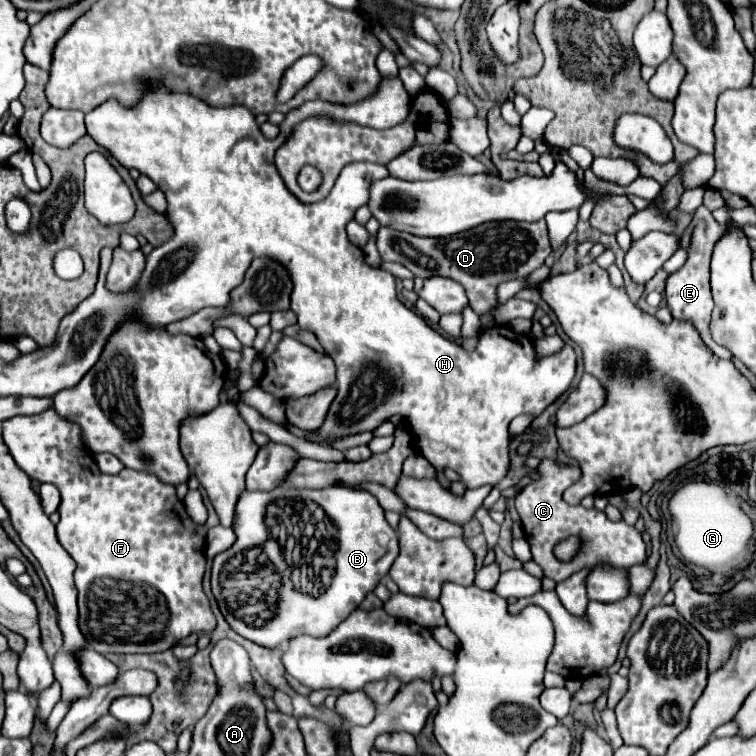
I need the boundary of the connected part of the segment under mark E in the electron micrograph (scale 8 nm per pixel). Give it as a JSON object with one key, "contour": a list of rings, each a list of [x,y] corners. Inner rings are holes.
{"contour":[[[700,206],[694,212],[690,226],[684,230],[684,234],[678,240],[680,248],[684,248],[688,252],[688,260],[678,272],[668,276],[668,280],[666,280],[666,300],[668,300],[668,308],[670,308],[674,318],[692,320],[694,322],[694,326],[698,328],[698,332],[700,332],[700,336],[704,340],[704,344],[714,354],[718,354],[720,358],[732,358],[732,352],[728,348],[716,344],[712,334],[710,334],[710,314],[712,314],[712,308],[714,308],[712,294],[710,294],[710,256],[712,256],[712,248],[718,242],[718,238],[722,236],[722,232],[724,230],[714,220],[714,216],[710,214],[708,208]]]}

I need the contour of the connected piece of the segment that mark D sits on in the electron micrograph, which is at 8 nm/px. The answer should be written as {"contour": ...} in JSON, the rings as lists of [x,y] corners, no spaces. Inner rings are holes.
{"contour":[[[538,220],[538,222],[486,222],[484,226],[476,226],[472,230],[466,230],[464,234],[454,234],[448,238],[418,238],[414,234],[406,234],[394,228],[380,228],[378,236],[376,236],[376,246],[378,252],[382,256],[382,260],[388,262],[398,262],[402,266],[406,266],[414,276],[420,278],[432,278],[432,276],[444,276],[444,278],[454,278],[456,282],[460,282],[470,298],[470,308],[476,314],[484,314],[490,312],[492,308],[496,308],[496,288],[502,282],[508,280],[516,280],[516,278],[526,278],[530,272],[534,272],[536,268],[540,268],[544,264],[544,260],[550,256],[550,242],[548,242],[548,230],[546,230],[546,222]]]}

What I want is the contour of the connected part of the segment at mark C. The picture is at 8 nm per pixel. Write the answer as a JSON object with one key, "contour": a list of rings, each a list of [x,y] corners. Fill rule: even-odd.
{"contour":[[[544,458],[538,472],[540,472],[540,478],[530,482],[516,496],[516,510],[518,510],[522,526],[524,526],[524,536],[530,542],[534,562],[542,566],[544,576],[548,576],[556,582],[562,582],[570,574],[578,572],[580,568],[598,564],[598,562],[608,562],[612,566],[634,566],[634,564],[646,562],[646,558],[648,558],[646,544],[642,540],[642,534],[634,526],[628,526],[626,522],[612,522],[600,510],[586,510],[584,506],[570,506],[562,500],[564,490],[580,478],[578,466],[566,466],[556,460]],[[570,536],[580,538],[580,548],[578,548],[578,554],[574,556],[574,560],[562,562],[556,558],[554,546],[562,540],[568,540]]]}

